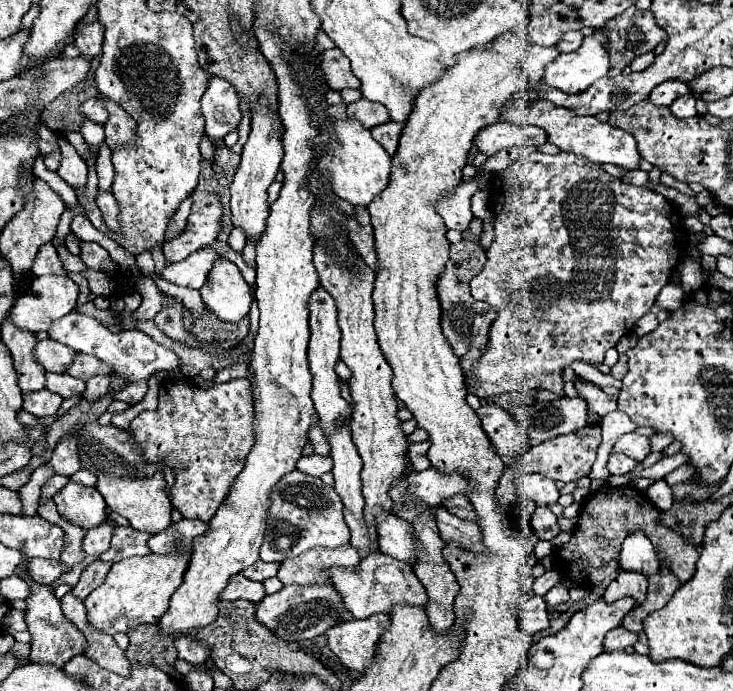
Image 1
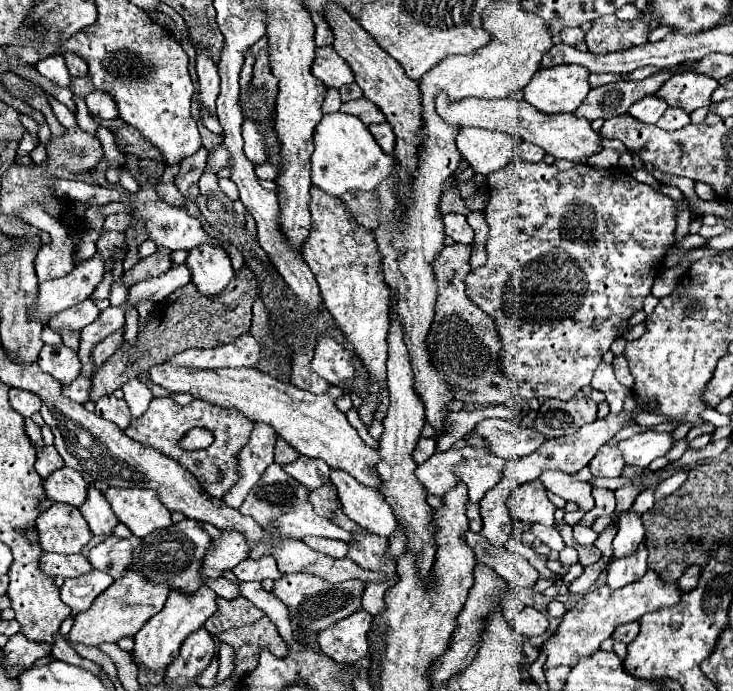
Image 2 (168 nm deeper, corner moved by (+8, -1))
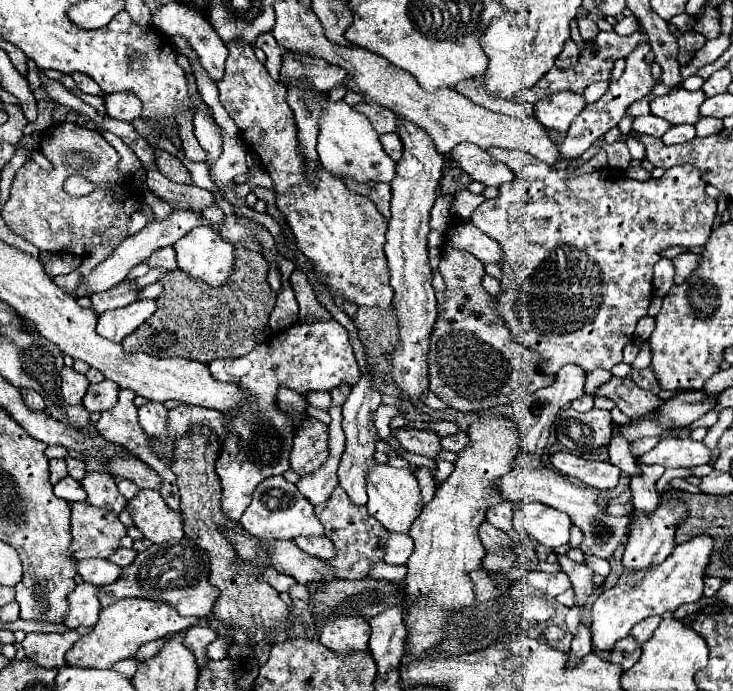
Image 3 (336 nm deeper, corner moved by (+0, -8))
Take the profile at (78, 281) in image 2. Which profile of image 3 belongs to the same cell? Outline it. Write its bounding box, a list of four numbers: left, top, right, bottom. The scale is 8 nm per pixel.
[85,210,201,294]

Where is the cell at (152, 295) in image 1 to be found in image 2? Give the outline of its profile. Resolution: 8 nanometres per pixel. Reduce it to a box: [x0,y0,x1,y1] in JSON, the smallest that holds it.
[91,327,125,367]

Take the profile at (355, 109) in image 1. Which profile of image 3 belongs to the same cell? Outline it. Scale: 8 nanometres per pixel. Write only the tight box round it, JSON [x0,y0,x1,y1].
[353,102,399,134]

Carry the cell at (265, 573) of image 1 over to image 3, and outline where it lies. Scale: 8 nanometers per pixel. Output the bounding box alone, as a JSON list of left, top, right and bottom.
[257,568,295,592]

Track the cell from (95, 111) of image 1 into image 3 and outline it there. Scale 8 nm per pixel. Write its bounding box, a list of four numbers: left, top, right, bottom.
[105,92,143,122]

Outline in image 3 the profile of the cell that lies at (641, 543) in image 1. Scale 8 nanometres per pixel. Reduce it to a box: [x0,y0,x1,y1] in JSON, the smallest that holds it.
[631,460,663,512]

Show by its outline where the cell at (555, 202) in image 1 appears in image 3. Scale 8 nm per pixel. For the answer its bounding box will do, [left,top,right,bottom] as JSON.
[469,146,717,374]

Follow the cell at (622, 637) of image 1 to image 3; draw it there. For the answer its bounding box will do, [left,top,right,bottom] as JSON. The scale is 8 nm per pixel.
[631,618,663,644]

